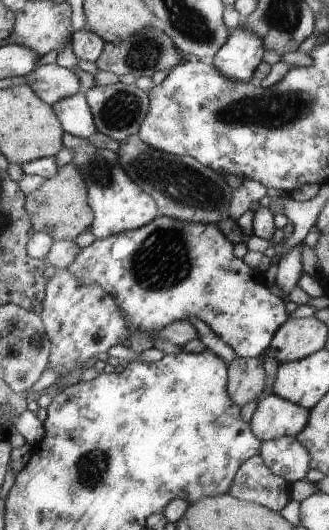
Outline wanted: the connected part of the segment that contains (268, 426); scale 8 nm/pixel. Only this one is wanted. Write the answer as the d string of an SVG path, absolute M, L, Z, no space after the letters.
M271 392L260 400L250 425L262 441L296 437L306 429L310 416L310 409Z

